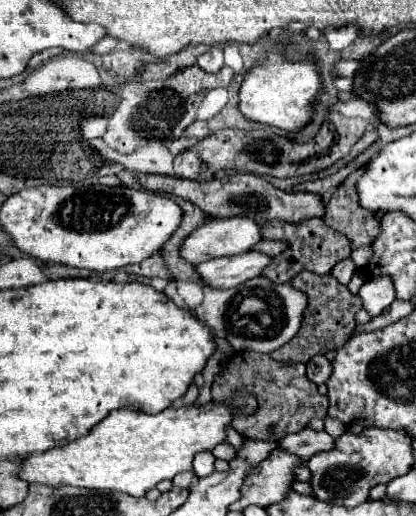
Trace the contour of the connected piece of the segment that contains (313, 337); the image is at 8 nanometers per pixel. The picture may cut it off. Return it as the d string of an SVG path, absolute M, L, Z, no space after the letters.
M304 271L304 273L298 273L290 281L290 285L294 285L296 289L300 289L308 295L310 307L304 313L302 329L298 331L298 335L284 347L270 353L270 357L276 361L284 361L284 363L308 363L314 355L326 355L332 349L340 349L356 329L354 315L362 309L360 295L350 293L346 285L338 285L338 281L334 281L334 277L330 277L330 273L320 277L310 271Z

